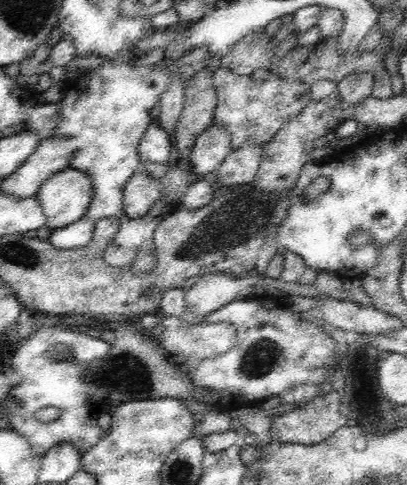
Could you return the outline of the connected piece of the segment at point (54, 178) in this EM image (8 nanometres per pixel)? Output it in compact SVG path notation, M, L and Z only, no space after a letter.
M72 167L56 171L38 191L36 200L46 216L45 227L60 229L82 217L94 196L92 179Z

